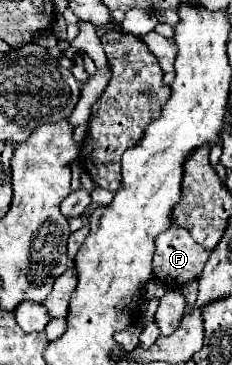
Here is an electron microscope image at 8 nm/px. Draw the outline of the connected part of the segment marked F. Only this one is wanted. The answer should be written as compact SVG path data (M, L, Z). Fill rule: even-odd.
M171 227L155 241L153 275L171 289L183 287L183 283L201 277L201 269L209 259L209 251L185 231L187 229Z

